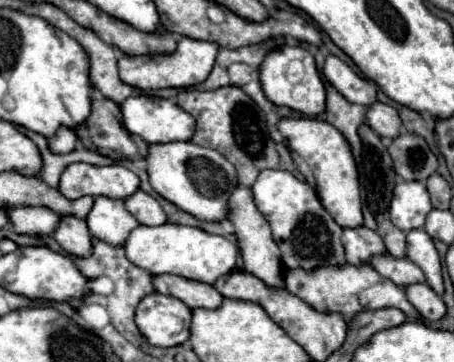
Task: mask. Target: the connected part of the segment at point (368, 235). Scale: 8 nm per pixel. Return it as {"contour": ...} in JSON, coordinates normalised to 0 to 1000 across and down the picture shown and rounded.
{"contour":[[[804,622],[786,633],[756,633],[756,671],[764,693],[764,721],[773,732],[813,732],[817,710],[852,699],[839,649],[808,633]]]}

